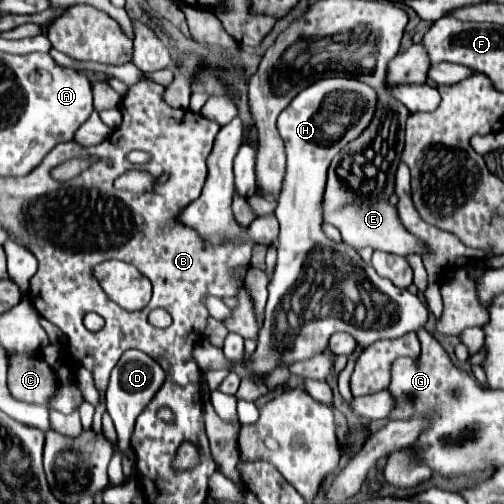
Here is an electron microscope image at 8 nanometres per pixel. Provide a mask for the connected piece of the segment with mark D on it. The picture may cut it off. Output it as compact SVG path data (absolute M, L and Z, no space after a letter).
M135 349L125 351L121 355L119 363L113 367L113 373L111 373L111 379L109 379L109 387L107 387L107 411L109 411L109 415L111 415L113 423L115 423L115 429L117 429L119 453L121 453L122 457L122 470L126 477L134 475L136 470L135 462L125 454L125 450L129 447L129 439L131 439L133 427L135 427L135 419L147 407L147 403L155 397L157 389L163 383L165 383L163 367L153 357L149 357L143 351L135 351Z

